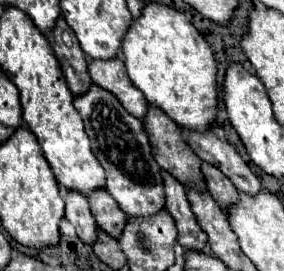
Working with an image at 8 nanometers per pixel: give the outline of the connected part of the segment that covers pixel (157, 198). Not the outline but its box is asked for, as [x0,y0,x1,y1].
[75,84,165,218]

